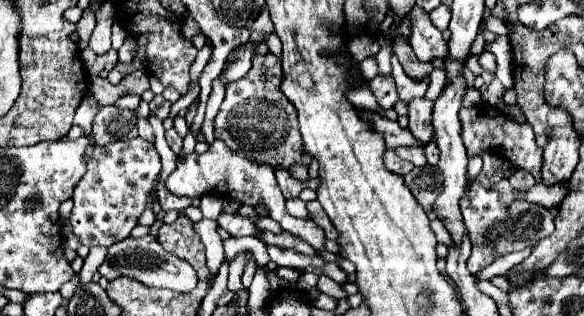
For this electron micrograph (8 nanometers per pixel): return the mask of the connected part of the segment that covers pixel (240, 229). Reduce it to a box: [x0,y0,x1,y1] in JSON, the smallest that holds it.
[218,213,258,237]

